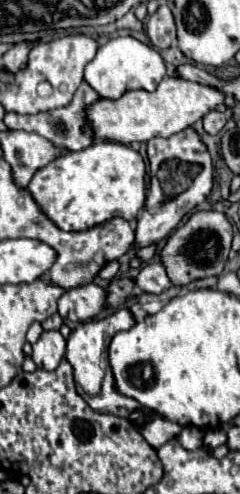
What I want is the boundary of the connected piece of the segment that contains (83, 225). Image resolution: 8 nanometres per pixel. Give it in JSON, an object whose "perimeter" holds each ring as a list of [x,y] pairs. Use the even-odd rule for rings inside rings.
{"perimeter":[[[94,142],[80,152],[62,154],[40,168],[28,192],[60,230],[88,230],[114,216],[134,220],[146,202],[146,164],[142,156],[120,142]]]}

